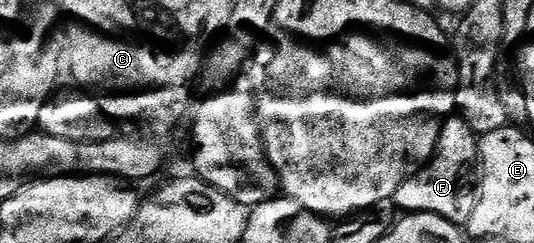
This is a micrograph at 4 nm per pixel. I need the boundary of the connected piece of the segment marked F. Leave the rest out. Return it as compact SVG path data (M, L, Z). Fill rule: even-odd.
M449 117L440 125L440 136L436 142L436 152L432 158L416 172L415 175L409 177L394 196L394 202L401 212L430 213L442 217L446 221L457 225L467 225L470 217L476 208L476 199L473 198L474 191L468 186L472 183L472 178L477 178L478 168L480 167L480 136L474 133L474 129L470 129L470 125L466 125L466 121L459 117Z

